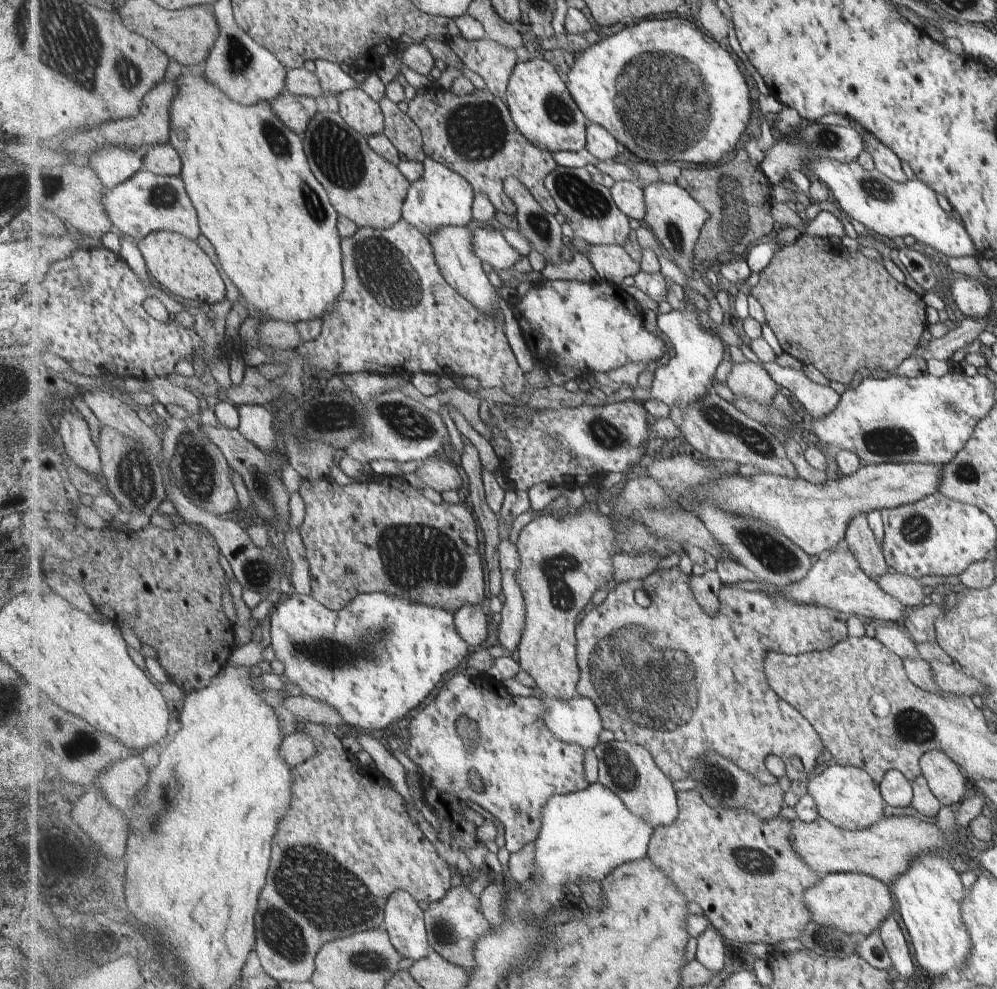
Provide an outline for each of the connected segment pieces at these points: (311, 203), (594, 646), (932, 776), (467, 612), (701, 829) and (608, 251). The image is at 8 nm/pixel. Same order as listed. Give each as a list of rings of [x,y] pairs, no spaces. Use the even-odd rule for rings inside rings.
[[[184,70],[182,75],[175,80],[178,84],[179,93],[173,100],[170,111],[172,117],[172,128],[170,143],[179,152],[182,159],[182,174],[180,177],[184,181],[189,197],[192,198],[193,205],[197,212],[201,212],[201,233],[205,234],[213,244],[215,244],[216,255],[219,258],[221,268],[231,283],[237,288],[239,294],[243,296],[247,303],[247,308],[251,314],[256,314],[263,319],[272,321],[282,321],[296,324],[301,321],[321,319],[324,322],[329,313],[335,314],[338,301],[342,300],[342,295],[346,286],[344,276],[344,253],[342,252],[342,237],[338,228],[339,216],[337,210],[333,208],[324,185],[315,177],[312,168],[307,160],[303,137],[299,137],[292,132],[276,113],[272,110],[272,103],[261,102],[255,105],[238,104],[230,100],[219,88],[213,87],[204,75],[198,76],[194,70]],[[261,178],[273,184],[273,188],[261,188]]]
[[[677,566],[656,571],[645,579],[634,579],[621,585],[614,585],[610,589],[610,594],[608,600],[605,600],[604,604],[593,608],[576,628],[576,638],[578,639],[577,659],[580,666],[580,682],[577,686],[577,691],[580,697],[589,698],[595,704],[597,711],[600,713],[604,728],[613,732],[616,740],[631,741],[632,744],[643,745],[644,748],[649,749],[662,772],[673,781],[685,780],[686,777],[691,777],[693,770],[697,767],[697,762],[704,760],[709,752],[719,752],[765,785],[778,785],[779,782],[779,779],[775,778],[767,770],[767,766],[765,766],[767,756],[771,755],[775,755],[783,761],[787,780],[809,780],[813,768],[818,764],[817,758],[823,752],[824,742],[821,741],[820,734],[816,732],[816,729],[809,723],[809,720],[806,720],[805,716],[801,715],[799,710],[796,710],[788,701],[782,700],[771,690],[771,685],[768,684],[765,660],[770,651],[780,651],[787,655],[801,655],[832,649],[833,646],[849,638],[849,616],[847,614],[825,606],[812,603],[797,603],[789,601],[784,597],[771,596],[771,594],[765,592],[747,592],[747,590],[739,590],[739,588],[735,587],[729,588],[723,585],[720,588],[718,614],[711,617],[707,612],[701,610],[701,606],[697,604],[693,592],[689,588],[689,576],[683,574]],[[651,588],[653,588],[656,595],[653,599],[649,597],[651,603],[647,608],[641,608],[641,604],[637,604],[637,592],[642,590],[648,593]]]
[[[928,751],[919,761],[920,775],[941,807],[957,802],[965,792],[965,780],[955,762],[940,751]]]
[[[479,605],[465,606],[454,614],[454,624],[461,639],[469,645],[479,645],[487,638],[487,617],[490,616],[485,607]]]
[[[696,789],[679,791],[678,805],[678,820],[655,830],[648,847],[648,858],[668,873],[689,902],[699,905],[708,923],[723,938],[748,946],[756,943],[775,946],[781,940],[796,939],[812,921],[812,913],[804,904],[804,892],[818,884],[823,876],[815,873],[796,852],[796,841],[792,840],[792,822],[781,815],[763,821],[749,808],[712,808]]]
[[[589,245],[585,254],[597,270],[600,280],[622,286],[627,276],[634,277],[641,269],[622,245]]]

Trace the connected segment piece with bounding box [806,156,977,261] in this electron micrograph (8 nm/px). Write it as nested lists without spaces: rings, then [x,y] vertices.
[[[827,156],[826,160],[808,162],[806,171],[811,179],[827,184],[833,202],[847,218],[862,223],[873,234],[889,239],[911,236],[937,255],[939,261],[948,257],[977,256],[971,238],[963,230],[964,226],[941,210],[933,190],[923,181],[891,181],[876,169],[864,168],[859,160],[843,163]]]

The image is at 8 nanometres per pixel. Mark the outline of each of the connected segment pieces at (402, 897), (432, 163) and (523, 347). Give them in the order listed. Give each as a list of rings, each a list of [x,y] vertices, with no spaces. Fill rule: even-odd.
[[[396,891],[386,905],[384,927],[392,944],[404,959],[418,962],[429,956],[432,945],[424,920],[424,911],[411,893]]]
[[[431,158],[424,161],[422,178],[412,184],[402,209],[402,219],[429,237],[444,227],[467,227],[474,220],[476,194],[473,186],[459,174]]]
[[[496,288],[497,294],[499,294],[499,304],[501,304],[501,314],[505,318],[505,327],[504,332],[507,336],[507,342],[517,358],[517,364],[521,366],[523,372],[529,372],[533,369],[533,359],[534,356],[531,353],[529,346],[527,345],[526,339],[523,337],[522,328],[519,327],[517,321],[515,320],[511,309],[507,304],[502,300],[500,296],[500,289]]]

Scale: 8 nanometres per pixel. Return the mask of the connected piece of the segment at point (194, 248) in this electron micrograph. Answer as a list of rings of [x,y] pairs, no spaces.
[[[156,231],[139,241],[138,246],[146,261],[148,272],[159,285],[173,295],[205,308],[227,300],[227,284],[221,272],[196,241],[180,233]]]

